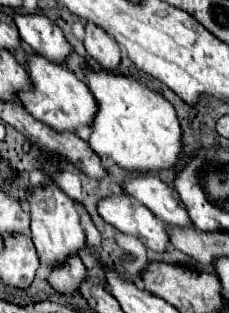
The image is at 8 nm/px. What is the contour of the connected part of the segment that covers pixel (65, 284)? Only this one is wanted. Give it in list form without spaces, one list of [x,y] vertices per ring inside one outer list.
[[[77,254],[67,256],[67,260],[63,264],[57,264],[55,268],[51,268],[49,272],[49,284],[59,290],[59,292],[67,292],[67,294],[79,294],[77,286],[81,284],[81,280],[85,280],[87,272],[83,262],[79,260]]]

